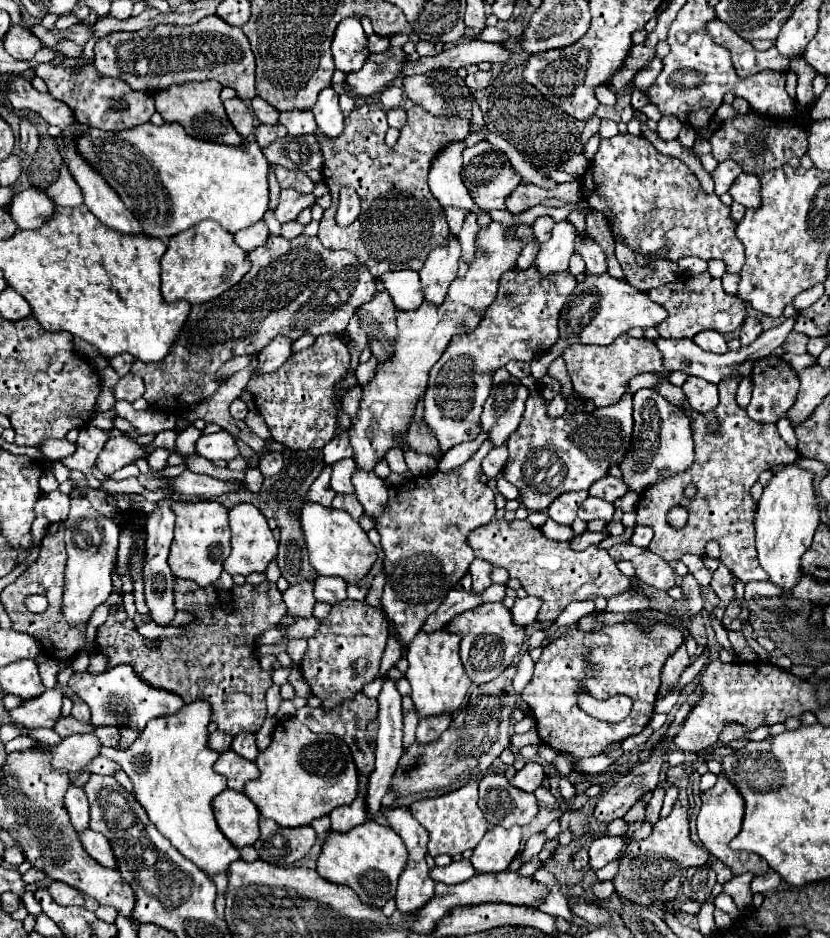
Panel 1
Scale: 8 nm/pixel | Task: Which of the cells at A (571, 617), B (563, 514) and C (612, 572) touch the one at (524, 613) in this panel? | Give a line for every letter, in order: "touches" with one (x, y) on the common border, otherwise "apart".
A: apart
B: apart
C: touches (539, 605)

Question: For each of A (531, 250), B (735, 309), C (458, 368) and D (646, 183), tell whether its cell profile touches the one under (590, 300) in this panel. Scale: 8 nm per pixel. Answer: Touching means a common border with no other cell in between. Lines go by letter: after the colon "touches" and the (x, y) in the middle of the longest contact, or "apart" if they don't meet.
A: apart
B: touches (659, 304)
C: touches (561, 309)
D: apart

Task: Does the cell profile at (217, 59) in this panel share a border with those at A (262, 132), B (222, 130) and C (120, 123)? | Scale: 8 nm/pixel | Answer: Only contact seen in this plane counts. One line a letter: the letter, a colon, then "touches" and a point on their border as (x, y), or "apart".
A: apart
B: touches (189, 81)
C: touches (121, 80)

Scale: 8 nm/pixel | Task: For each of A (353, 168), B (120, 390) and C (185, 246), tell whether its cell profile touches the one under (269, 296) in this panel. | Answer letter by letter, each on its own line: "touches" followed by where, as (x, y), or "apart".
A: touches (348, 251)
B: touches (143, 384)
C: touches (228, 288)

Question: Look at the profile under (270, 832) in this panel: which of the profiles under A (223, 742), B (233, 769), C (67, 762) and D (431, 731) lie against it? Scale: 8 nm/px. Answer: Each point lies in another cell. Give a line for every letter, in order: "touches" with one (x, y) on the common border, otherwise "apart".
A: apart
B: apart
C: apart
D: apart

